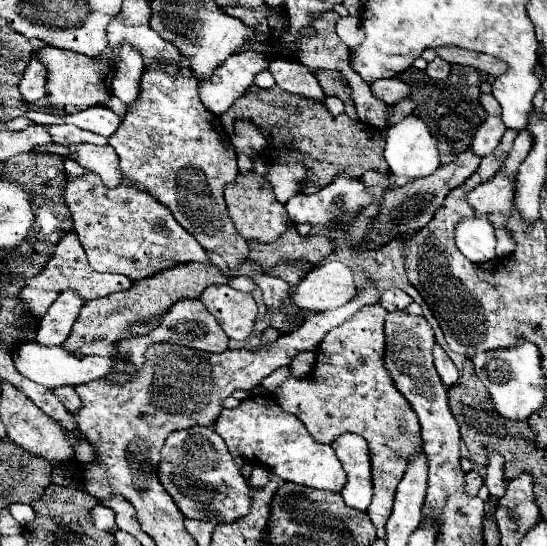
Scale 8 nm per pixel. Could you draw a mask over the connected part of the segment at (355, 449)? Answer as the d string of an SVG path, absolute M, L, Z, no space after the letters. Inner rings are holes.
M343 433L331 443L331 449L335 451L337 459L343 465L343 471L347 473L347 485L341 489L343 501L353 509L367 511L373 497L367 441L357 433ZM333 445L339 447L335 449Z

